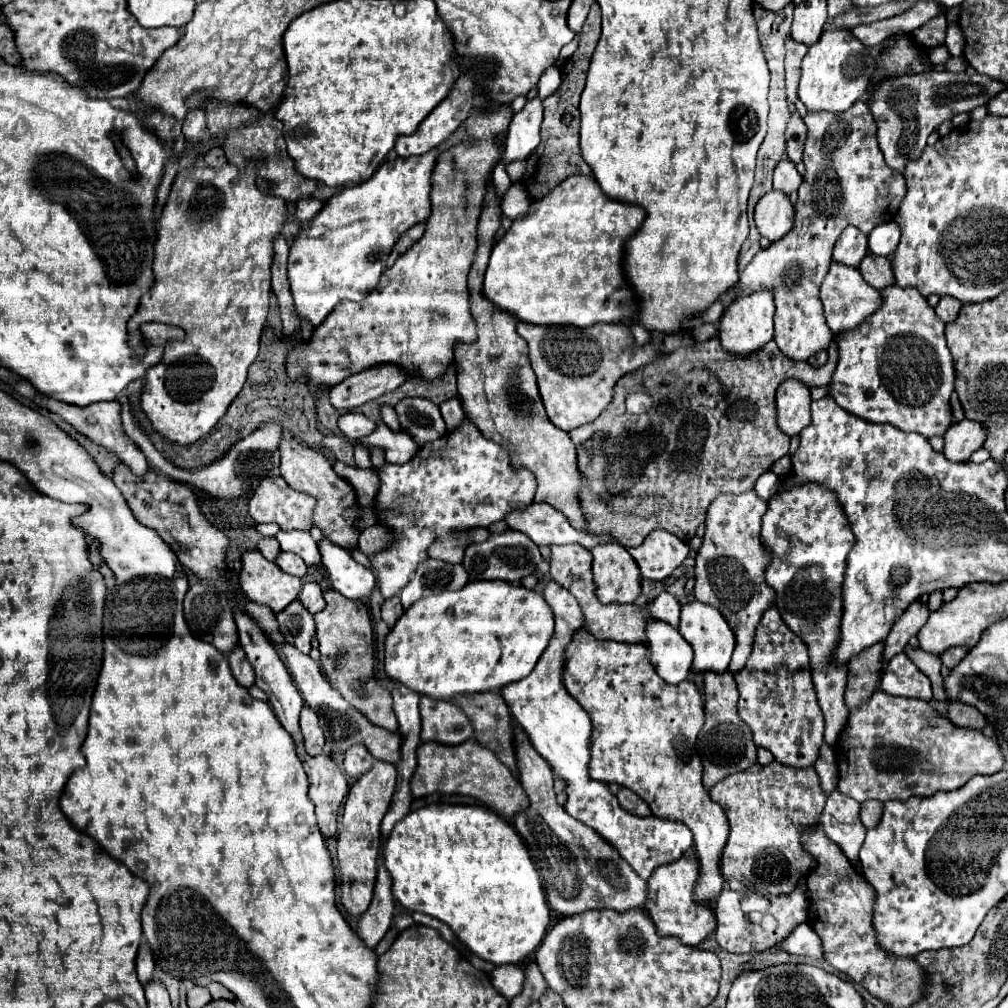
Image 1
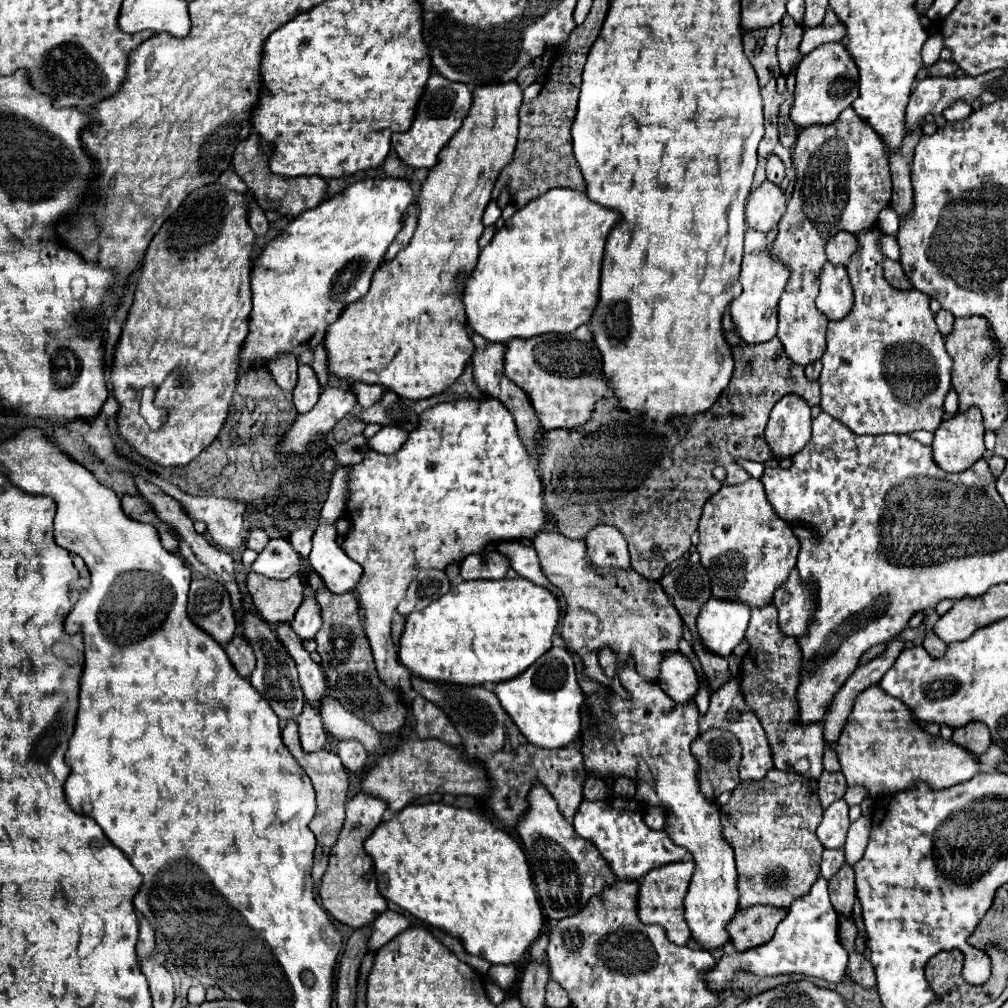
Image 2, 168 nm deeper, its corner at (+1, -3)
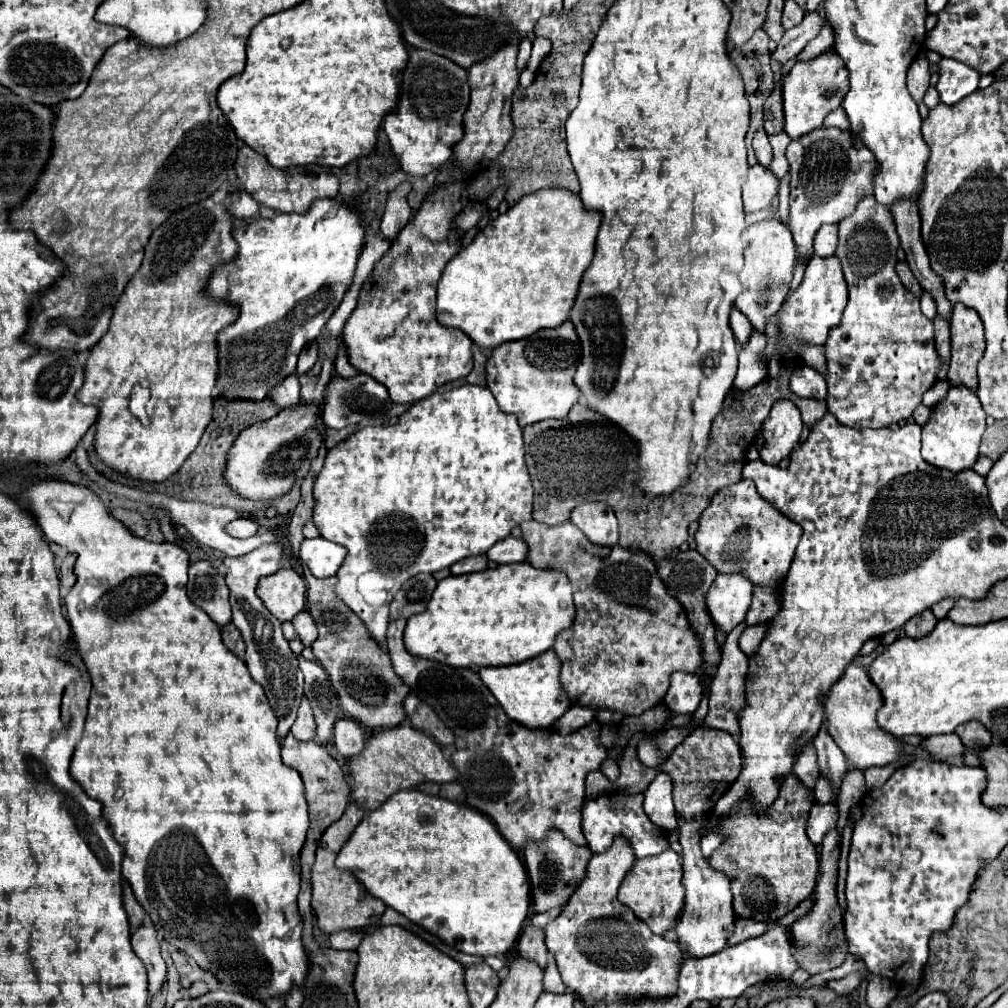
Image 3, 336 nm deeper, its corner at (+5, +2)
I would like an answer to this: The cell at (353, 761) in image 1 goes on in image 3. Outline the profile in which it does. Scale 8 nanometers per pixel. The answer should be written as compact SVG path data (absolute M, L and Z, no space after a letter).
M339 719L335 723L335 747L345 757L351 759L353 755L359 755L365 749L365 737L357 721L353 719Z

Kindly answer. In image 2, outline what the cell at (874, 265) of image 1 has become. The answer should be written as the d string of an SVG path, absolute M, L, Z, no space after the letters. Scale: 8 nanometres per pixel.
M885 258L883 270L885 270L885 280L887 280L889 284L893 284L895 288L901 288L901 290L911 290L911 288L913 288L913 284L911 284L909 278L905 276L903 266L901 266L899 262Z

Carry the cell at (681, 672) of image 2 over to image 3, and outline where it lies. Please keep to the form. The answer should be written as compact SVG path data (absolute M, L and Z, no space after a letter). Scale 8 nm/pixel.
M673 673L669 679L669 691L665 705L677 713L695 713L701 701L701 683L693 673Z

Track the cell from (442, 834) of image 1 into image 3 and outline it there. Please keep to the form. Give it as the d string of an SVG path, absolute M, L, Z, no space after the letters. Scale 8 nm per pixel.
M417 789L399 791L379 809L369 811L339 851L335 865L353 871L373 897L469 955L505 955L517 941L529 915L531 891L527 871L497 827L467 805L425 795Z

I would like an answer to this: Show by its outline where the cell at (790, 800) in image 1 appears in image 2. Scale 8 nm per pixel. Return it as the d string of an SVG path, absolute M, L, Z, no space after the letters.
M771 770L763 780L739 784L733 790L729 804L721 808L721 826L723 838L735 852L737 862L737 890L739 890L739 908L749 908L753 904L789 908L793 900L805 896L809 888L819 878L819 864L823 846L815 836L815 830L821 822L821 804L817 796L817 782L809 780L797 772Z

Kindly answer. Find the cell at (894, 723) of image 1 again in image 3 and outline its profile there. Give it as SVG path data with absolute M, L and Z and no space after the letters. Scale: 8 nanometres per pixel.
M849 665L843 677L831 689L833 691L829 691L827 697L823 699L825 717L829 721L829 733L855 769L865 771L869 767L901 765L913 759L935 761L935 757L923 747L913 747L901 739L893 739L893 735L885 735L885 731L877 727L877 711L881 707L881 693L877 691L877 685L869 679L863 667Z

